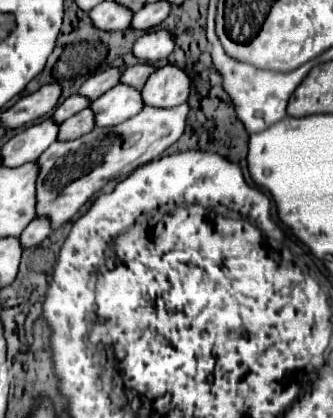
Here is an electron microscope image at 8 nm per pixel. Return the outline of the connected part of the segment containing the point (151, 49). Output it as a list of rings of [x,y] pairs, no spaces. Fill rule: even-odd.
[[[156,29],[144,33],[136,43],[132,53],[146,63],[156,63],[164,57],[168,57],[174,51],[174,35],[168,29]]]

